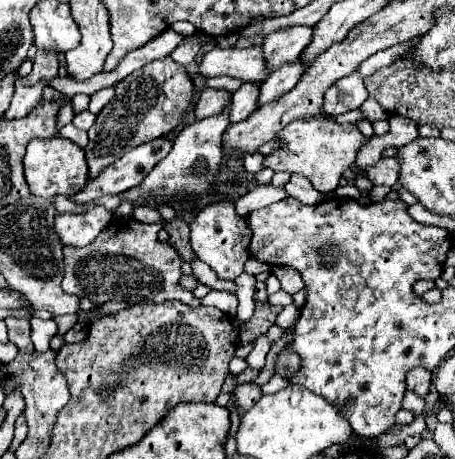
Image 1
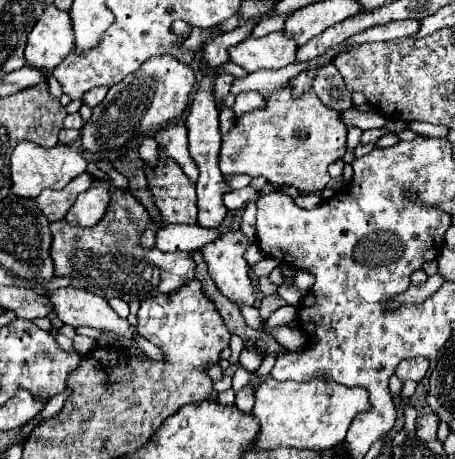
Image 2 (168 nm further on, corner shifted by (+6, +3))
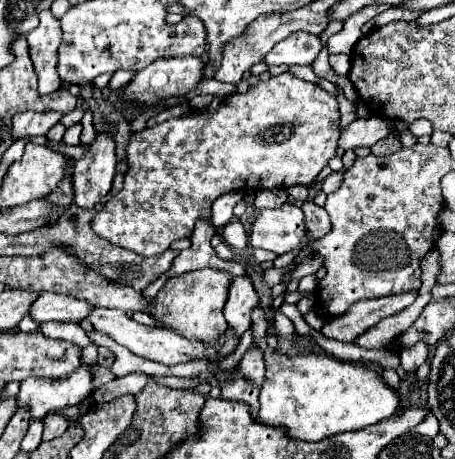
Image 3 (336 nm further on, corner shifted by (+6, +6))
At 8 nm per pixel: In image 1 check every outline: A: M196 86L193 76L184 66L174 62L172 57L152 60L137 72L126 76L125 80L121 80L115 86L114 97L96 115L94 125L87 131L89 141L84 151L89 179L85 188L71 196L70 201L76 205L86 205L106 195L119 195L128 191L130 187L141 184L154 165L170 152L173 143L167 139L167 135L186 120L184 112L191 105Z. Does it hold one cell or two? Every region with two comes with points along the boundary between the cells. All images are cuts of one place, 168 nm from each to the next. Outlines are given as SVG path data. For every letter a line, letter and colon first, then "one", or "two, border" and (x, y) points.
A: two, border (166, 137), (150, 139), (132, 147), (112, 163), (106, 165), (95, 176), (89, 178)

